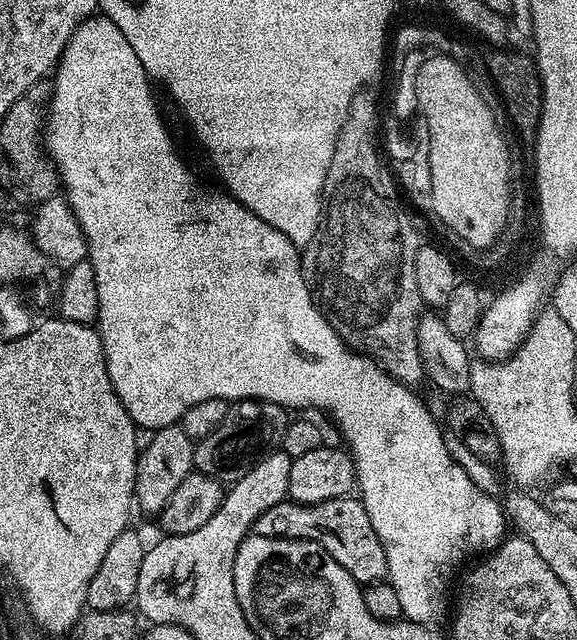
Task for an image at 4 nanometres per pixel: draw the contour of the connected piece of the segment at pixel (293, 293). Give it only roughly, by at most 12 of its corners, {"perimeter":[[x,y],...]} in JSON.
{"perimeter":[[84,19],[42,145],[137,426],[329,410],[409,622],[506,515]]}

